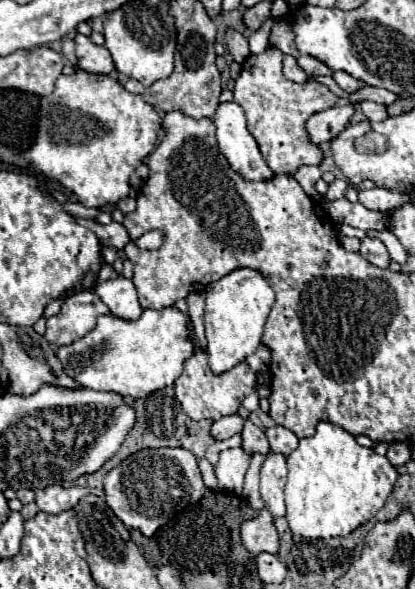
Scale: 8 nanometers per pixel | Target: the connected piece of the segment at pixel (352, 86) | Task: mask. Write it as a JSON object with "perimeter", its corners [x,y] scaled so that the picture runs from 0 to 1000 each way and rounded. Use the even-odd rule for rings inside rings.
{"perimeter":[[[805,121],[800,131],[805,131],[805,138],[814,141],[814,148],[819,148],[824,154],[834,154],[834,158],[858,158],[867,148],[877,148],[872,138],[853,134],[853,131],[839,127],[834,121]]]}

